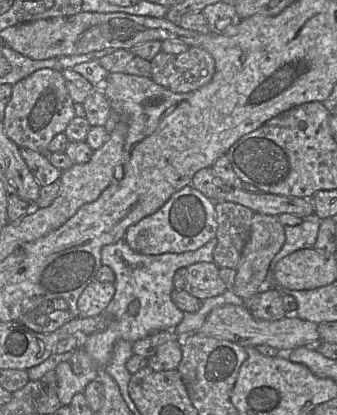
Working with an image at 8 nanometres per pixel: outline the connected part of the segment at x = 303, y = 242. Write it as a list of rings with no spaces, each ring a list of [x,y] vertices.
[[[315,217],[303,218],[301,223],[295,226],[284,226],[285,242],[280,251],[272,259],[269,267],[269,282],[265,287],[271,285],[271,272],[277,262],[286,255],[306,248],[313,248],[317,239],[320,220]]]

